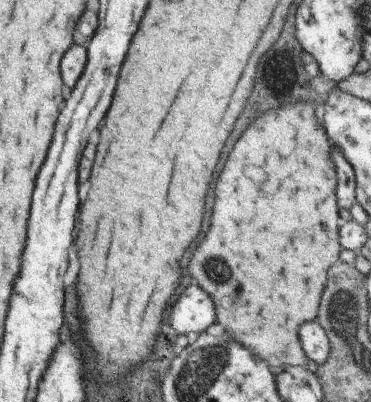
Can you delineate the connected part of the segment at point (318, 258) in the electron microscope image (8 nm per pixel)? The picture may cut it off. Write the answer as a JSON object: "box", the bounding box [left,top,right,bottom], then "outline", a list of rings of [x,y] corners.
{"box":[190,99,340,376],"outline":[[[302,99],[296,104],[286,104],[282,108],[272,108],[266,114],[260,114],[254,124],[250,124],[246,128],[246,132],[240,136],[240,140],[234,144],[220,176],[216,182],[216,202],[214,202],[214,214],[212,214],[212,224],[208,228],[208,234],[204,236],[202,244],[196,248],[196,252],[192,254],[190,260],[190,274],[194,278],[198,278],[198,284],[210,294],[214,296],[216,302],[216,322],[224,324],[225,334],[230,335],[233,339],[238,340],[250,351],[256,353],[261,359],[264,359],[272,370],[274,376],[278,376],[284,367],[294,364],[301,364],[307,367],[309,358],[306,356],[304,349],[300,346],[298,340],[298,326],[304,322],[310,322],[316,318],[318,314],[318,306],[320,306],[320,296],[324,292],[326,286],[326,276],[330,266],[334,266],[338,262],[338,254],[340,254],[340,238],[338,238],[338,206],[336,206],[336,184],[338,184],[338,176],[334,172],[335,164],[330,156],[333,145],[327,137],[327,132],[321,124],[318,124],[314,111],[316,106],[311,100]]]}

